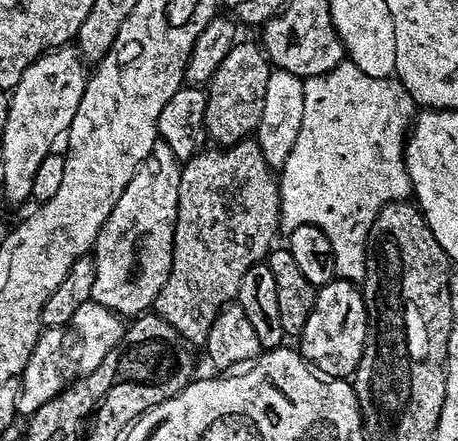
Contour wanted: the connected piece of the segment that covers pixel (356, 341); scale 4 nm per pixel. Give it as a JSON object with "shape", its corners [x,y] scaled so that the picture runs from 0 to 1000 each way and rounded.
{"shape":[[[731,628],[690,660],[686,701],[668,744],[651,762],[651,791],[692,848],[712,857],[766,859],[790,816],[803,760],[803,710],[795,660],[779,642]]]}

